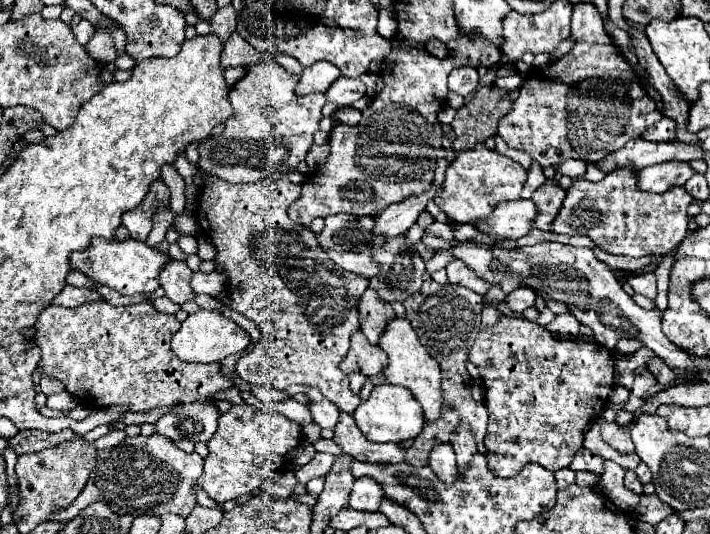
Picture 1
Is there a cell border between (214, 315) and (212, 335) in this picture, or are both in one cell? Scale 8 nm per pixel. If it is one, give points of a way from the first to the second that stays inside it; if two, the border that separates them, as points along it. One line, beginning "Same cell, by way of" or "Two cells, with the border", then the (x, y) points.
Same cell, by way of (213, 325)

